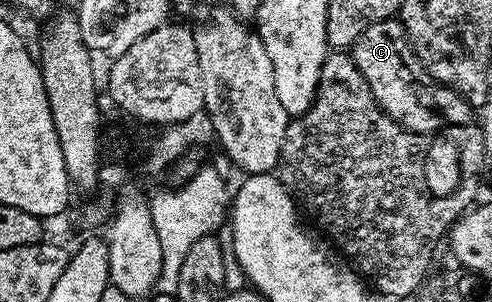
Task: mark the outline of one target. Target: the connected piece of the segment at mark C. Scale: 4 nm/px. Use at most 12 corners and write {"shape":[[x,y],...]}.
{"shape":[[399,17],[370,24],[350,53],[376,102],[432,136],[473,125],[467,98],[422,67]]}

